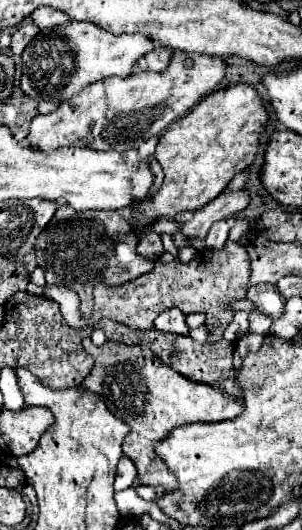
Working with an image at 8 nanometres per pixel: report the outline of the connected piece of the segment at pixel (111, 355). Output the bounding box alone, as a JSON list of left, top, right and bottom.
[82,338,244,488]

